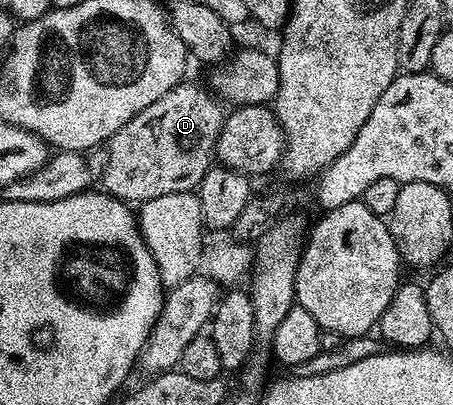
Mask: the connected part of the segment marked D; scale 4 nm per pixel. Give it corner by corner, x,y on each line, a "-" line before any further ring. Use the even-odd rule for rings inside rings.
188,79
182,80
154,104
147,105
143,112
127,121
107,141
107,167
101,173
102,188
117,199
137,205
170,193
193,191
213,165
218,135
226,114
222,102
204,84
201,86

